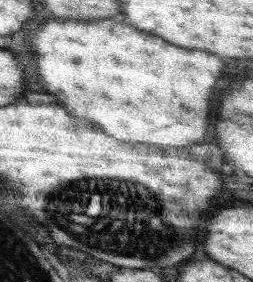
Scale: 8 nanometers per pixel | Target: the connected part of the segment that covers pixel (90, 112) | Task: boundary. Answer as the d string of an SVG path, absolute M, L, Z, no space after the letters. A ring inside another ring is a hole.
M48 20L44 22L38 32L32 36L32 50L36 52L32 58L34 70L36 70L36 80L52 94L58 98L58 104L68 108L68 112L76 112L76 116L80 116L80 120L88 120L92 124L100 124L100 128L104 128L104 132L112 132L112 136L116 136L118 140L124 142L148 142L148 144L156 144L156 146L188 146L188 144L200 144L206 138L208 126L210 126L210 118L212 118L212 100L216 96L216 86L220 82L220 78L224 76L224 62L220 58L216 58L210 52L202 52L202 50L186 50L186 48L178 48L158 36L146 34L136 30L134 26L126 26L122 22L114 22L114 20L92 20L92 22L78 22L78 20Z

